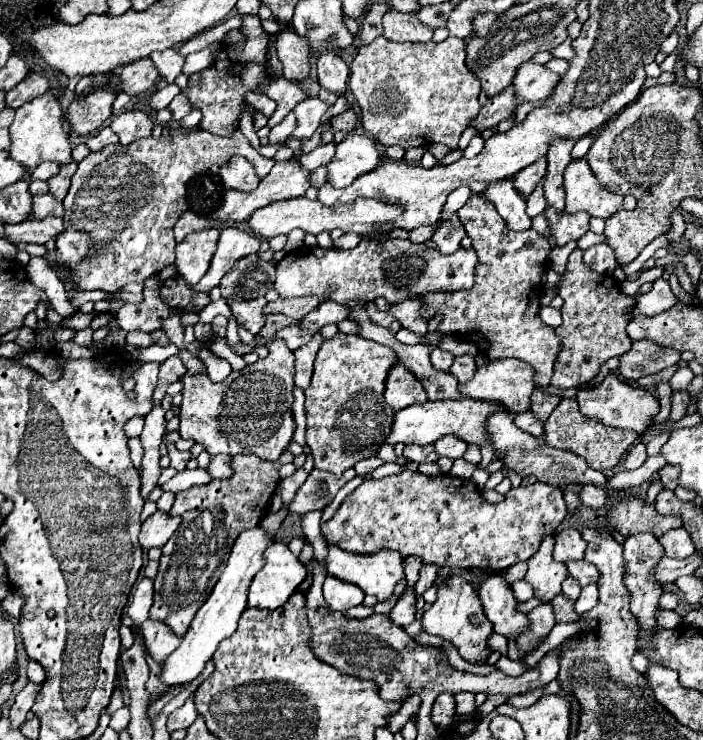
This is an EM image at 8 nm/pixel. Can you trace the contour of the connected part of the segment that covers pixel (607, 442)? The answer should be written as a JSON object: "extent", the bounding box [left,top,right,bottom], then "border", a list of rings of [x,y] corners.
{"extent":[544,399,638,471],"border":[[[562,399],[558,403],[558,407],[552,411],[552,417],[548,417],[548,421],[544,425],[544,439],[548,445],[572,451],[572,453],[584,457],[590,467],[604,471],[608,467],[614,467],[622,459],[622,455],[628,451],[628,447],[636,443],[638,433],[626,431],[626,429],[616,429],[616,427],[606,427],[596,419],[584,417],[574,399]]]}

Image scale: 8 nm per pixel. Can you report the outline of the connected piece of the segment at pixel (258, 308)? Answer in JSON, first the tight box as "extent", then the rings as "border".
{"extent":[226,297,266,335],"border":[[[258,297],[258,299],[252,299],[252,301],[226,301],[228,307],[232,309],[232,315],[234,319],[246,327],[250,333],[258,335],[258,331],[262,329],[264,325],[264,313],[262,313],[262,307],[266,305],[266,299],[264,297]]]}

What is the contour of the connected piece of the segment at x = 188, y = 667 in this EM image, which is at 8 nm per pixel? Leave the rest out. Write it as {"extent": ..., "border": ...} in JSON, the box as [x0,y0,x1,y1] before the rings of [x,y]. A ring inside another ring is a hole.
{"extent":[162,527,274,685],"border":[[[262,527],[240,531],[240,537],[234,541],[228,565],[222,571],[218,583],[214,585],[208,601],[198,609],[188,633],[182,637],[180,647],[162,665],[162,681],[166,685],[184,685],[184,683],[190,683],[192,679],[196,679],[202,673],[204,665],[212,659],[220,641],[228,639],[236,631],[238,619],[240,619],[242,611],[246,609],[248,585],[250,585],[252,577],[256,575],[256,571],[266,563],[264,551],[272,543],[274,543],[274,537]]]}

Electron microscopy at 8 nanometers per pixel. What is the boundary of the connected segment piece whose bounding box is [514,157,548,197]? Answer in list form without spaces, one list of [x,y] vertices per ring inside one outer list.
[[[540,157],[540,161],[534,161],[532,165],[528,165],[526,169],[522,169],[520,173],[516,173],[514,185],[516,185],[516,189],[518,189],[524,197],[528,197],[528,195],[534,191],[534,187],[542,181],[542,177],[544,177],[544,173],[546,173],[546,165],[548,165],[546,157]]]

